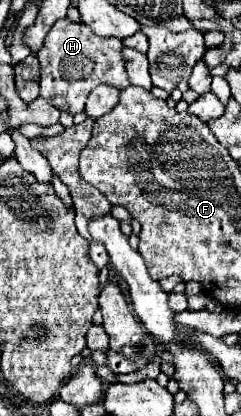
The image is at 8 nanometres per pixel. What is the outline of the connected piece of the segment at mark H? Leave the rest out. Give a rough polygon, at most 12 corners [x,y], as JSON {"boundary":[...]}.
{"boundary":[[59,19],[41,97],[79,113],[97,83],[129,85],[119,39]]}

